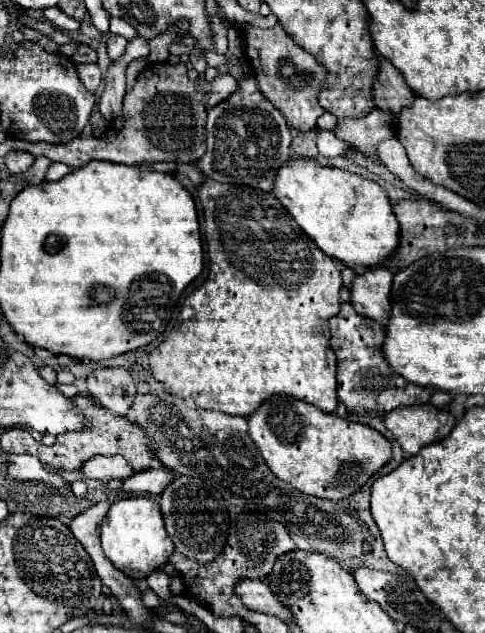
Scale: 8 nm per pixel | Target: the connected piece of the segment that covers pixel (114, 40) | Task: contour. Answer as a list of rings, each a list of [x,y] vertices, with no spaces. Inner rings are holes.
[[[108,34],[108,40],[106,40],[106,52],[112,60],[118,60],[122,54],[124,54],[124,48],[126,48],[126,38],[122,36],[116,36],[116,34]]]

